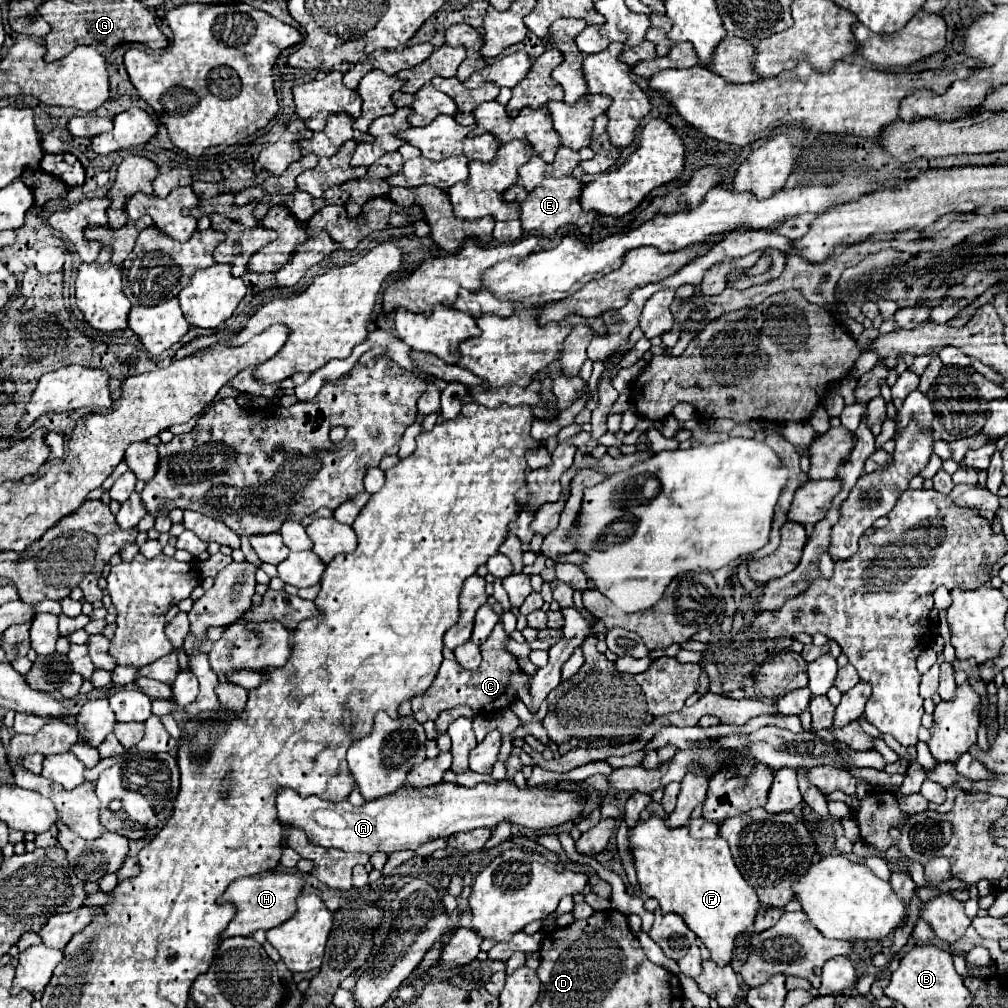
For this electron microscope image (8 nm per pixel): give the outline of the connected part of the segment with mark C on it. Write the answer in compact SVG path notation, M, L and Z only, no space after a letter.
M497 624L495 630L491 632L491 636L481 644L483 662L477 670L465 670L457 660L443 660L433 684L423 694L419 694L411 700L415 720L417 722L437 720L439 712L459 706L459 704L473 706L473 710L479 714L493 714L495 710L509 706L513 702L513 698L517 700L517 698L523 698L525 694L529 694L525 690L527 674L519 668L517 658L513 654L509 654L503 646L503 642L507 638L509 636L503 632L503 626Z

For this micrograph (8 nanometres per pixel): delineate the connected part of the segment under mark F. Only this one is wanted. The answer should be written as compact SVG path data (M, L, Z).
M651 816L649 820L639 820L629 828L629 848L635 858L635 870L641 890L649 898L657 898L663 912L677 912L679 916L683 916L685 924L701 938L717 964L729 964L735 948L735 938L753 924L759 908L757 894L753 892L753 888L749 888L741 872L737 870L729 844L725 844L723 838L697 840L689 834L687 826L671 828L663 818Z

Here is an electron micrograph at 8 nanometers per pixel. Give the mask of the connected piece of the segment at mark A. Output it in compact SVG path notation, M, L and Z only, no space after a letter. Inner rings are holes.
M507 780L497 784L481 782L473 788L445 782L431 788L401 786L383 798L365 802L363 806L353 806L349 800L321 800L319 796L303 798L291 788L281 788L277 792L277 816L283 826L303 830L307 838L317 846L367 854L417 850L429 840L447 838L483 826L497 826L507 818L513 824L521 824L533 830L545 830L575 820L581 812L583 802L575 792L559 792L545 786L519 790L513 782Z

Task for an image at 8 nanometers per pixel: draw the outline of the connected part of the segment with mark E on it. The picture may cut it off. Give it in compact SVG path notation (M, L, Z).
M565 176L565 178L547 178L543 184L539 184L535 190L527 192L523 186L515 184L509 190L505 190L505 200L517 202L521 206L521 226L525 232L537 232L543 236L553 236L561 226L565 224L573 224L577 226L581 232L585 230L585 234L589 234L591 230L591 220L593 214L585 212L579 206L579 192L581 192L583 184L573 178L573 176Z

